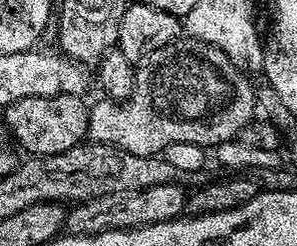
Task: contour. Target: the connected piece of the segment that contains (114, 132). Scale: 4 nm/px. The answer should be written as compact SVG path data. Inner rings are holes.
M185 36L176 42L159 48L155 52L151 52L151 56L136 67L136 71L135 88L129 98L121 101L104 100L105 102L92 103L89 111L89 132L87 135L90 143L118 146L120 150L126 150L135 156L157 156L171 144L199 144L206 148L216 148L221 142L236 139L241 130L254 121L253 106L255 107L255 90L254 87L249 87L249 82L245 79L248 77L245 77L242 71L238 70L236 64L222 50L206 42L201 42L198 38Z

